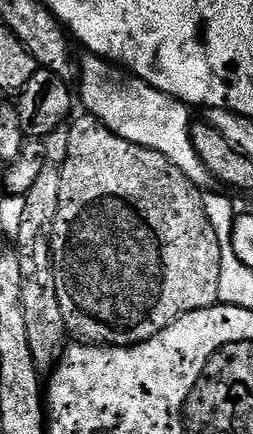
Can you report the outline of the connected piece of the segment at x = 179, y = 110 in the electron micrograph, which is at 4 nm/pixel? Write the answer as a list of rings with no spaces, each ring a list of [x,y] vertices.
[[[85,54],[82,57],[79,60],[80,107],[82,104],[85,107],[82,109],[88,115],[103,126],[107,126],[119,138],[163,154],[163,158],[179,166],[179,170],[183,170],[183,174],[187,174],[187,178],[198,188],[208,189],[208,184],[211,184],[209,171],[195,154],[191,142],[190,109],[180,100],[155,90],[155,86],[143,82],[138,76],[116,63],[92,54]]]

